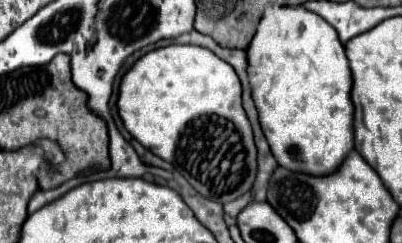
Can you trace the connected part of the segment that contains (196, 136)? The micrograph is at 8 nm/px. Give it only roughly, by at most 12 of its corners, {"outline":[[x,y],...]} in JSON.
{"outline":[[150,50],[122,76],[130,136],[224,204],[256,146],[234,68]]}

